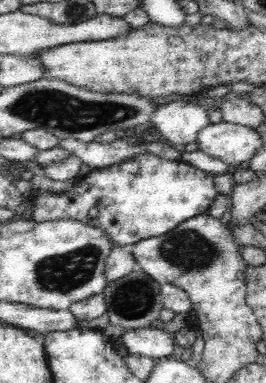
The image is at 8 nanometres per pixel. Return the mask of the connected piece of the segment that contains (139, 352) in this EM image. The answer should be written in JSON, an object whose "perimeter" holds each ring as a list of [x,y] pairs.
{"perimeter":[[[151,327],[126,331],[121,338],[129,354],[155,359],[172,355],[176,344],[174,335]]]}

